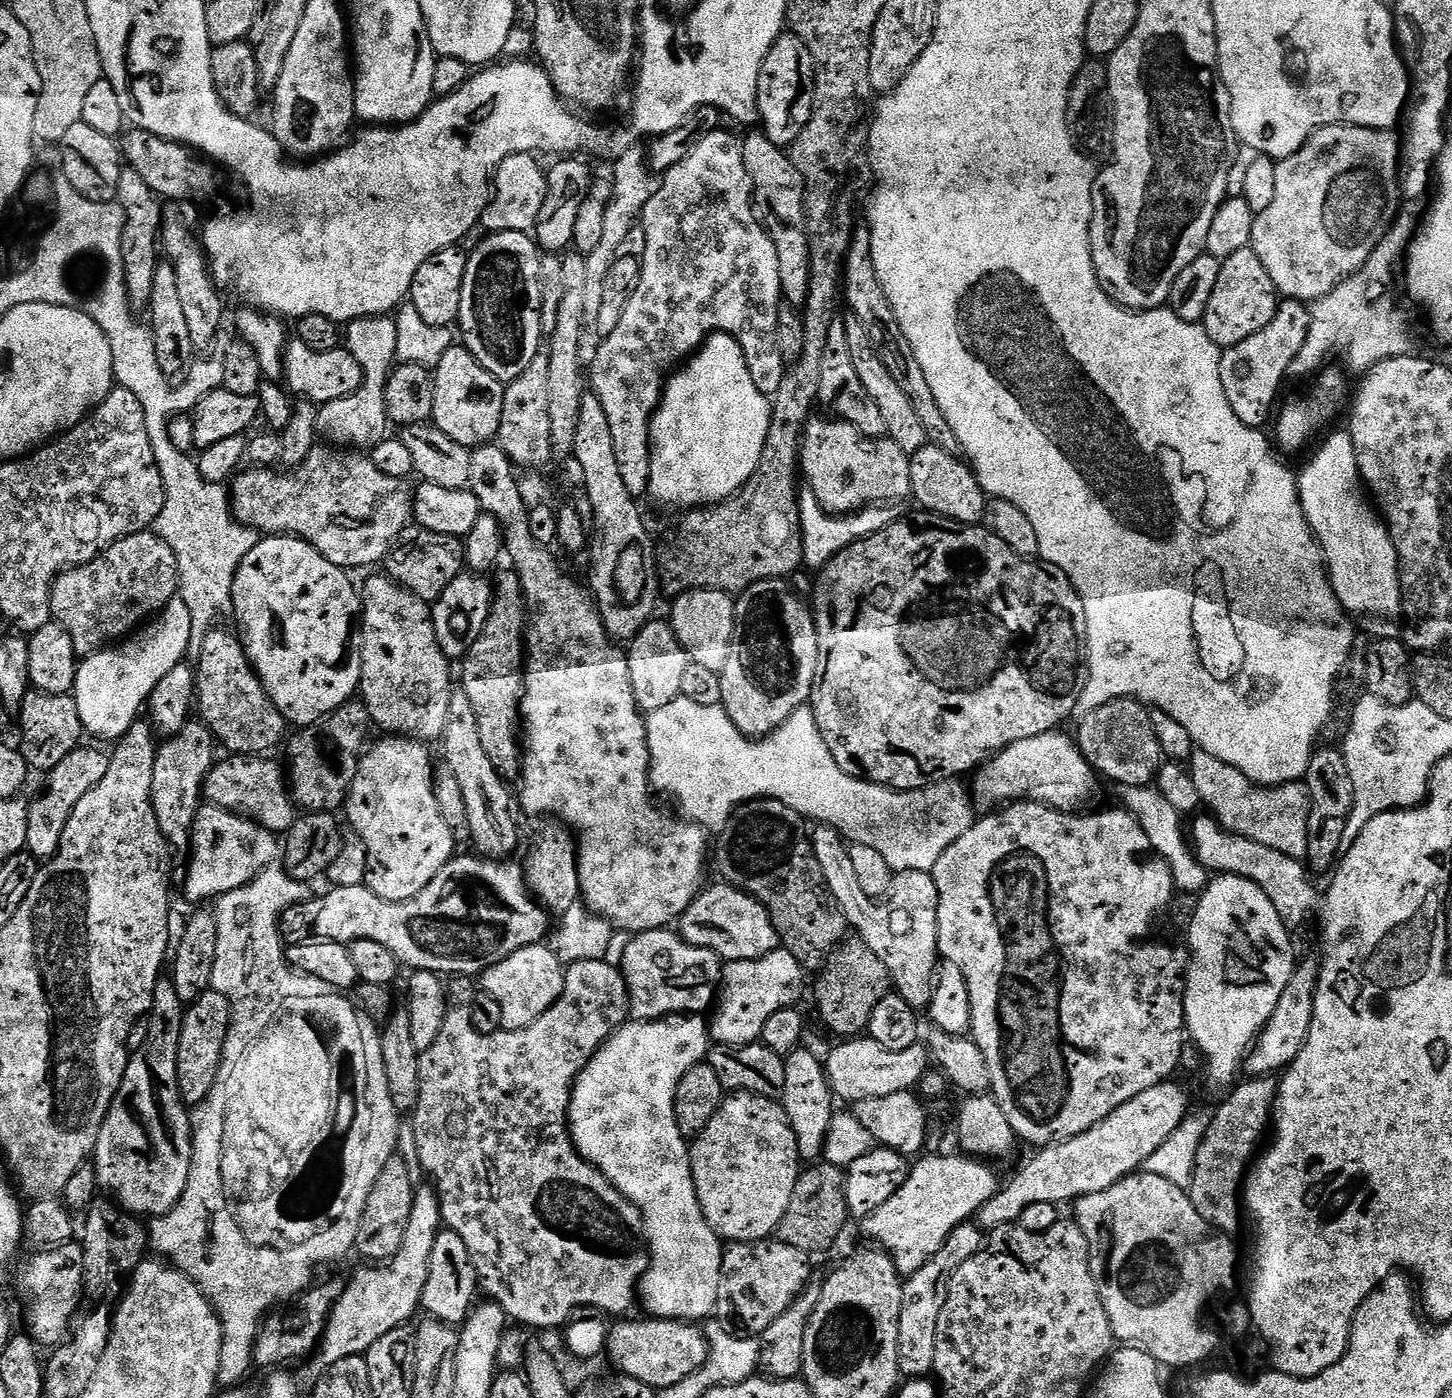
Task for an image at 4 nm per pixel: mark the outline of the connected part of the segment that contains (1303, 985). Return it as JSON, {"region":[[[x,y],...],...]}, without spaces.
{"region":[[[1301,959],[1297,963],[1294,974],[1290,974],[1290,982],[1286,982],[1286,990],[1282,998],[1278,998],[1278,1006],[1274,1006],[1274,1014],[1270,1014],[1270,1022],[1266,1022],[1266,1026],[1244,1058],[1242,1072],[1245,1077],[1271,1076],[1287,1069],[1288,1065],[1294,1062],[1294,1058],[1298,1058],[1310,1034],[1310,1022],[1314,1018],[1314,998],[1318,990],[1319,977],[1319,959]]]}

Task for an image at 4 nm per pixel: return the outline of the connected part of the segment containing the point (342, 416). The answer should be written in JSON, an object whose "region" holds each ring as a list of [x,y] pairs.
{"region":[[[391,315],[365,316],[363,320],[354,320],[346,328],[346,347],[354,358],[358,358],[358,364],[364,371],[364,385],[354,394],[346,398],[338,398],[334,402],[323,405],[318,412],[317,430],[323,439],[332,446],[343,446],[348,450],[371,450],[377,448],[389,435],[390,421],[386,414],[386,402],[384,401],[384,387],[388,377],[392,375],[392,369],[397,363],[396,351],[400,345],[400,327],[396,325]]]}

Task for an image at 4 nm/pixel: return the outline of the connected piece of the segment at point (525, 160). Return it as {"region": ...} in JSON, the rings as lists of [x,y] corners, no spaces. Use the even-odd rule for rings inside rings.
{"region":[[[530,152],[510,154],[496,167],[492,175],[490,195],[484,212],[480,215],[480,224],[493,232],[527,232],[531,233],[536,227],[542,214],[542,202],[546,202],[546,186],[548,177],[545,165],[540,165],[535,155]]]}

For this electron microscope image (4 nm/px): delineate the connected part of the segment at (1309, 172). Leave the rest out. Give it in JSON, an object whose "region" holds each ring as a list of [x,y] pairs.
{"region":[[[1350,124],[1317,128],[1294,155],[1277,163],[1278,190],[1269,208],[1256,213],[1250,246],[1266,266],[1266,274],[1274,278],[1281,297],[1305,302],[1321,300],[1370,258],[1370,250],[1382,242],[1402,207],[1398,175],[1401,163],[1402,144],[1395,131],[1353,128]]]}

